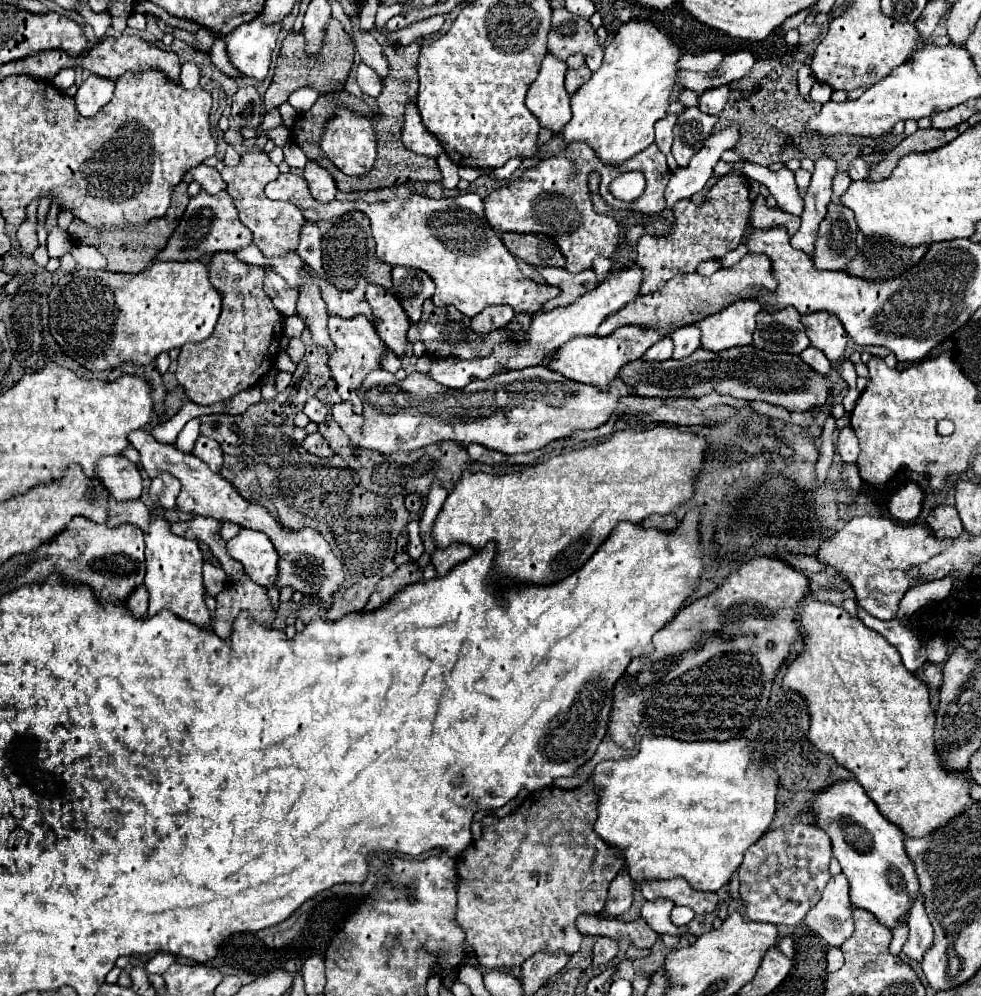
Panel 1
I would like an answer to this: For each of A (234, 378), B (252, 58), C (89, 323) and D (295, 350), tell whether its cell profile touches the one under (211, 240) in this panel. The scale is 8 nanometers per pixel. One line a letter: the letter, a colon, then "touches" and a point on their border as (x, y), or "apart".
A: touches (221, 251)
B: apart
C: touches (179, 261)
D: apart

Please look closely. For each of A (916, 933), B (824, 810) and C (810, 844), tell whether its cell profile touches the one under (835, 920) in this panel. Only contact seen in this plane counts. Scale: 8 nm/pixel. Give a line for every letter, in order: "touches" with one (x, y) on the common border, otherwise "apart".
A: apart
B: touches (849, 889)
C: touches (818, 899)

